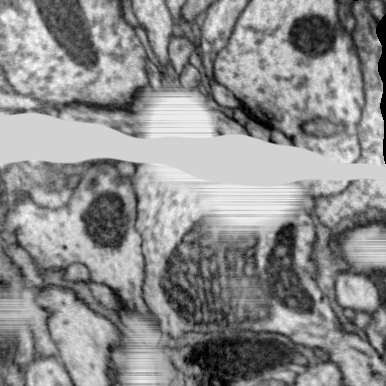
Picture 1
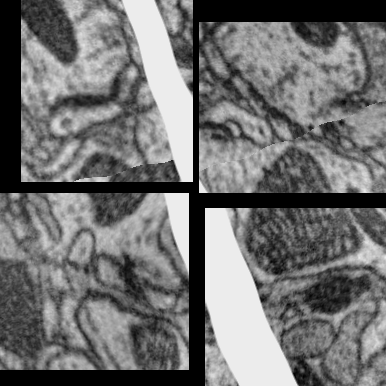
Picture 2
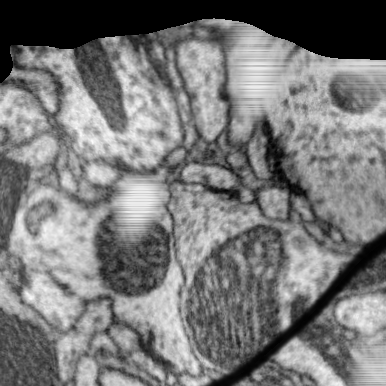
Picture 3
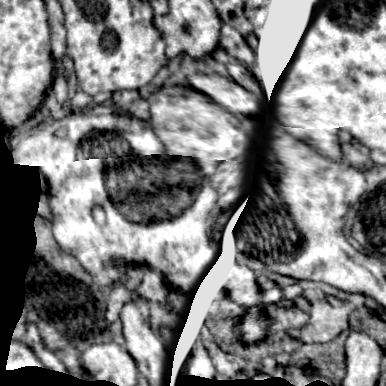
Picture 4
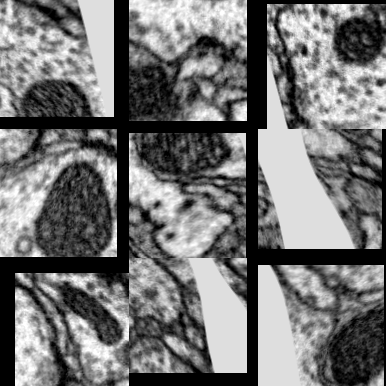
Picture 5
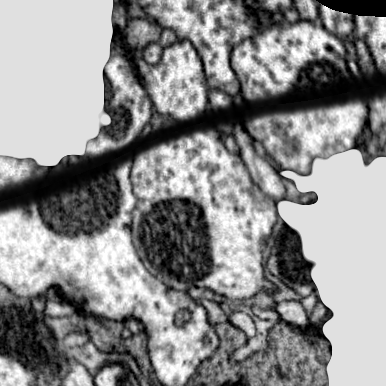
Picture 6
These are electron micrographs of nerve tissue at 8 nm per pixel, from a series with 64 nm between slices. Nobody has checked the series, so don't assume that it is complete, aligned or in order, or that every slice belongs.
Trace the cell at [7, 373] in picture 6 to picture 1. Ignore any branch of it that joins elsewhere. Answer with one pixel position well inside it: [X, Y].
[49, 385]

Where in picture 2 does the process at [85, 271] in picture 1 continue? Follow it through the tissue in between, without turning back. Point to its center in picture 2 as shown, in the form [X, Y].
[82, 250]

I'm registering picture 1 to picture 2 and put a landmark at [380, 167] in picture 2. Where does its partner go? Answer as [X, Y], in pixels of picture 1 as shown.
[324, 222]

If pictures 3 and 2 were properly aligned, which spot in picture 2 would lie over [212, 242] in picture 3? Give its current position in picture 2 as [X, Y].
[255, 176]

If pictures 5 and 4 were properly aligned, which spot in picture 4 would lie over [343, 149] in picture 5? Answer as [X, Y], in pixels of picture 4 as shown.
[359, 276]

